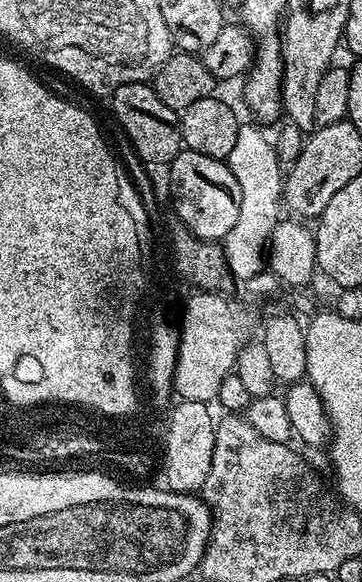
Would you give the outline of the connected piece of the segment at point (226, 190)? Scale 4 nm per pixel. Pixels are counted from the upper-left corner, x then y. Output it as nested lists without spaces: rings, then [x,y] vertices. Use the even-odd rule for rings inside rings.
[[[184,149],[170,164],[172,170],[172,197],[176,200],[179,224],[203,241],[223,242],[238,220],[242,202],[238,180],[230,167],[210,155],[198,155],[198,151]]]

